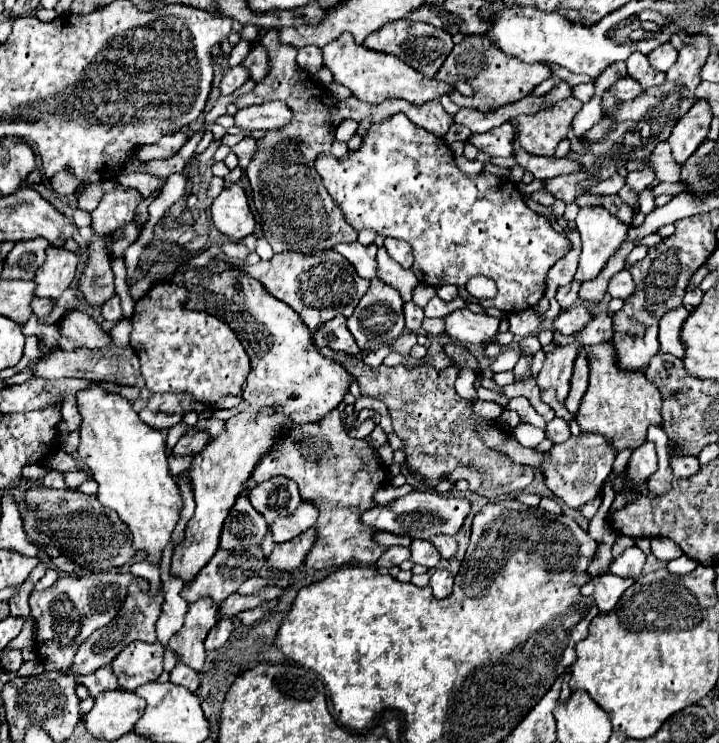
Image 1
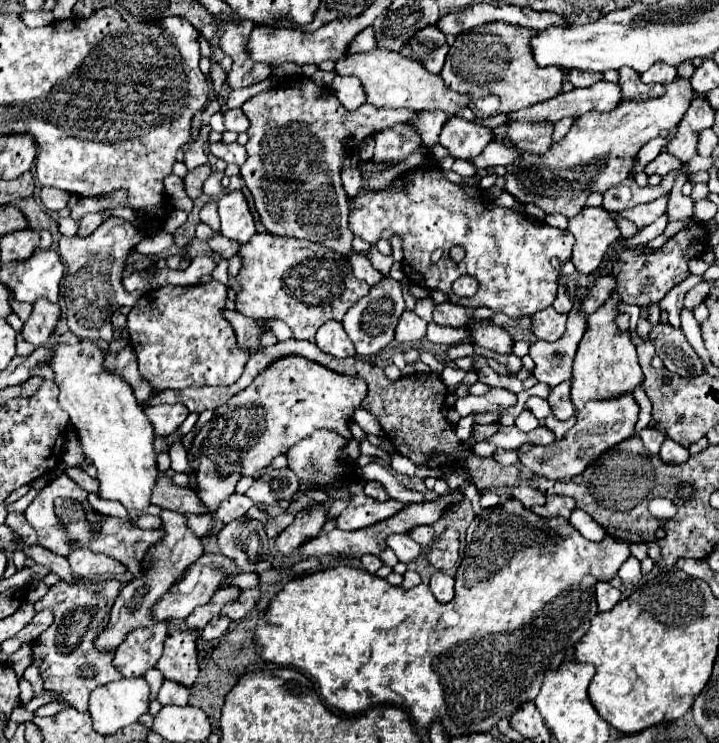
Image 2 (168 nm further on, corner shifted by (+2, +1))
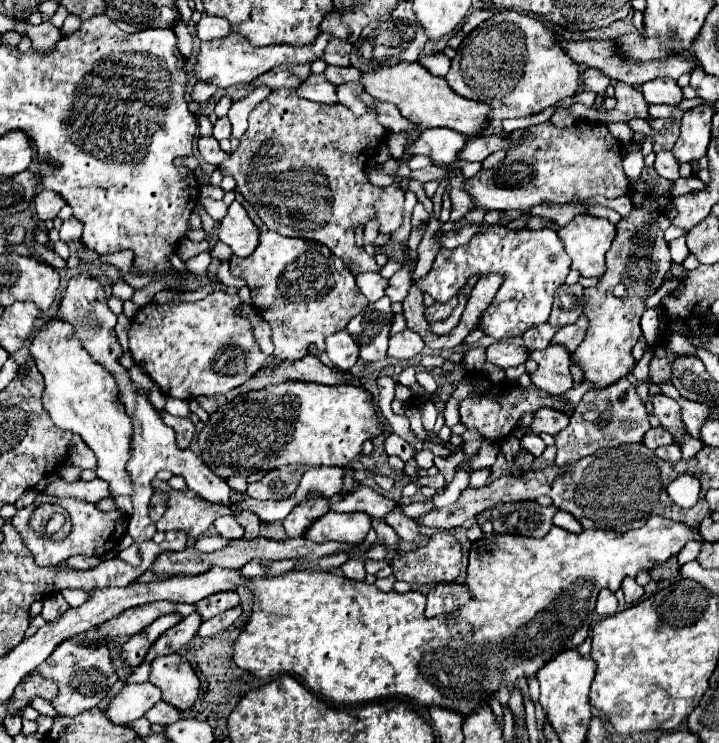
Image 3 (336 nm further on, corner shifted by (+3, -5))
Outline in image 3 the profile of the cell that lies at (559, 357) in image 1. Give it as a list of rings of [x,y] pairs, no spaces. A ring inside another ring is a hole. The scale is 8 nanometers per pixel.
[[[551,344],[545,350],[537,350],[529,354],[539,366],[531,374],[531,382],[545,390],[551,396],[563,394],[565,390],[573,388],[573,378],[569,372],[569,350],[561,348],[559,344]]]

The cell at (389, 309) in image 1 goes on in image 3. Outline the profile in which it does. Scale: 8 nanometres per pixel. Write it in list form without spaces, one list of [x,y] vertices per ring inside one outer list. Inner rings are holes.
[[[389,296],[367,304],[361,314],[357,314],[347,324],[347,332],[357,340],[361,348],[363,362],[377,362],[387,358],[387,342],[393,324],[393,310]]]

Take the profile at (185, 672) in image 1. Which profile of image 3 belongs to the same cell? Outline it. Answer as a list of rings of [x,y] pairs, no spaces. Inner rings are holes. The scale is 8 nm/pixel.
[[[159,700],[147,714],[147,720],[151,724],[161,724],[161,726],[167,726],[171,722],[177,722],[181,718],[181,712],[177,708],[173,708],[171,704],[165,704],[163,700]]]

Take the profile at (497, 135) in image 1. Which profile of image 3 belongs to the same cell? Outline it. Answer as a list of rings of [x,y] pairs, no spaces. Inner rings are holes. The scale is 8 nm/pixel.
[[[431,128],[423,130],[419,140],[409,146],[409,154],[419,156],[425,154],[433,158],[437,164],[453,164],[457,162],[457,152],[469,142],[471,136],[461,136],[449,128]]]

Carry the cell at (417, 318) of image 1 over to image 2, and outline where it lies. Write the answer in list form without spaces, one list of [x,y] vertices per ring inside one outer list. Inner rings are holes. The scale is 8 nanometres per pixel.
[[[404,312],[398,326],[396,326],[396,342],[406,344],[406,342],[418,342],[426,336],[426,320],[418,318],[414,312]]]

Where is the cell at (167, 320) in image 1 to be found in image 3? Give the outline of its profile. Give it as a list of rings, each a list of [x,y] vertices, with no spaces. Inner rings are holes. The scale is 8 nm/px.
[[[213,292],[197,302],[151,302],[139,308],[129,328],[129,350],[135,364],[171,398],[193,400],[241,386],[259,368],[271,366],[273,358],[257,348],[249,320],[235,314],[239,304],[239,296]]]

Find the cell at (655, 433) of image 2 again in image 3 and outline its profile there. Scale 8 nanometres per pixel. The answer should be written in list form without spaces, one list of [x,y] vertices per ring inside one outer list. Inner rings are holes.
[[[657,426],[657,428],[651,428],[651,430],[645,434],[643,444],[645,444],[649,450],[655,450],[655,448],[659,448],[659,446],[673,444],[673,436],[671,436],[665,428]]]

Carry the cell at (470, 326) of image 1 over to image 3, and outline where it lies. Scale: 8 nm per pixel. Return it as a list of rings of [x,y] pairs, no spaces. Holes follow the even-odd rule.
[[[495,342],[485,348],[485,354],[487,354],[487,362],[491,362],[499,368],[519,366],[529,358],[529,354],[523,346],[509,344],[509,342]]]

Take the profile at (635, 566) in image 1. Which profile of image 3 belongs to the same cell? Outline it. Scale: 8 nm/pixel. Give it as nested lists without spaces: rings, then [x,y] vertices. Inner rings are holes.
[[[627,576],[627,578],[623,580],[621,590],[625,592],[625,602],[627,602],[627,604],[635,604],[635,602],[643,596],[643,588],[641,588],[641,586],[635,582],[635,578],[631,578],[631,576]]]

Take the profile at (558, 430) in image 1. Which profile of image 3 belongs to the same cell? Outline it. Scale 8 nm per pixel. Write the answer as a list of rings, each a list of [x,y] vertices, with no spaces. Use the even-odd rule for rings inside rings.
[[[527,432],[521,444],[523,444],[531,454],[535,454],[535,456],[541,456],[543,450],[545,450],[545,442],[543,442],[537,434],[533,434],[533,432]]]

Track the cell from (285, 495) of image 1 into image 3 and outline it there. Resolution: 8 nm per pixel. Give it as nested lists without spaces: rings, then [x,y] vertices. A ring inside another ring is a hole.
[[[277,468],[267,472],[259,482],[247,486],[247,496],[255,500],[285,500],[293,494],[303,472],[295,468]]]

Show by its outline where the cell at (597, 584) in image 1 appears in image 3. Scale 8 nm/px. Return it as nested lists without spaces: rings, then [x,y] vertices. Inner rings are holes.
[[[601,590],[599,592],[599,598],[597,598],[597,614],[601,614],[601,616],[611,616],[611,614],[615,614],[617,612],[617,598],[615,598],[615,594],[611,592],[611,590]]]

